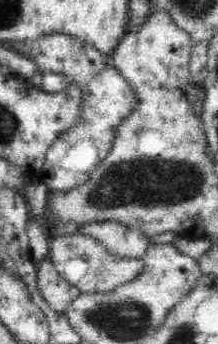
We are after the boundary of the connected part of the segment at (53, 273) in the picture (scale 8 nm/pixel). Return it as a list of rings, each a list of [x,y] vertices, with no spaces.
[[[45,256],[36,266],[37,289],[45,303],[55,311],[63,312],[79,294],[80,289],[69,284]]]

